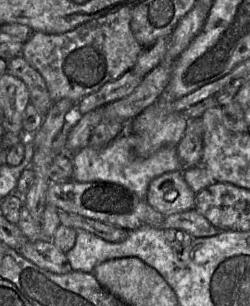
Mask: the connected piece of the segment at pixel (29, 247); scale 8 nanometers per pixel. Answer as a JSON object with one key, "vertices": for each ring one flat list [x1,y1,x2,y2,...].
{"vertices":[[28,240,19,253,38,267,55,274,66,274,72,270,66,254,60,251,51,240]]}

